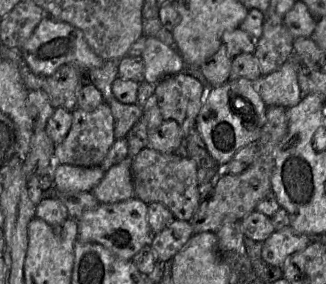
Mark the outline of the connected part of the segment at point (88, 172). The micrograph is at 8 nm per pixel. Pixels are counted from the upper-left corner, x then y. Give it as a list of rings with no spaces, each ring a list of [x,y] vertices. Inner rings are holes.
[[[55,163],[53,166],[54,185],[60,191],[87,191],[99,184],[105,171],[98,166],[76,166]]]

